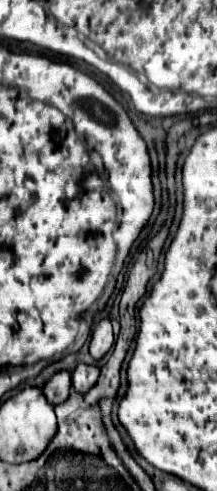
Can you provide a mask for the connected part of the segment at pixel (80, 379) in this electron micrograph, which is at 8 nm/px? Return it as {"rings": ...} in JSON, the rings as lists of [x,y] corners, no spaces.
{"rings":[[[79,364],[71,376],[73,380],[73,390],[79,394],[89,392],[89,388],[95,386],[99,378],[99,368],[97,366],[87,366],[87,364]]]}

